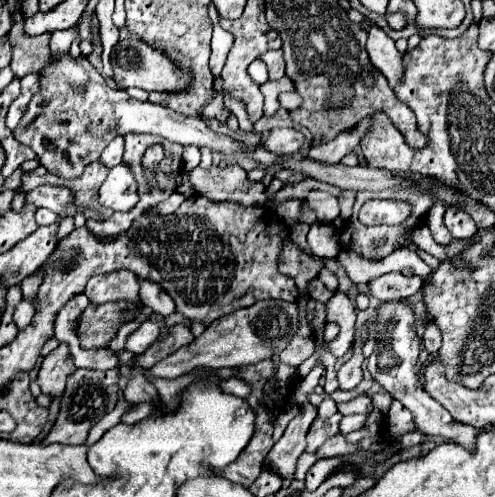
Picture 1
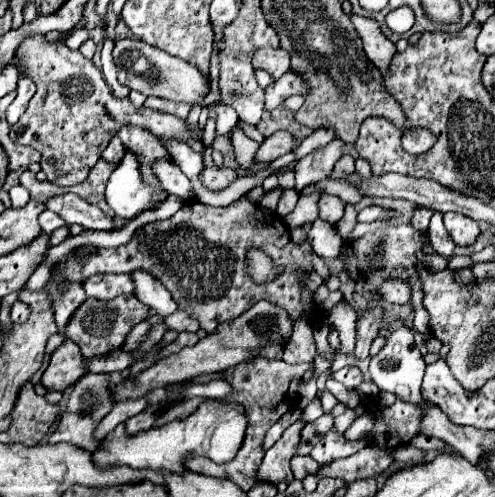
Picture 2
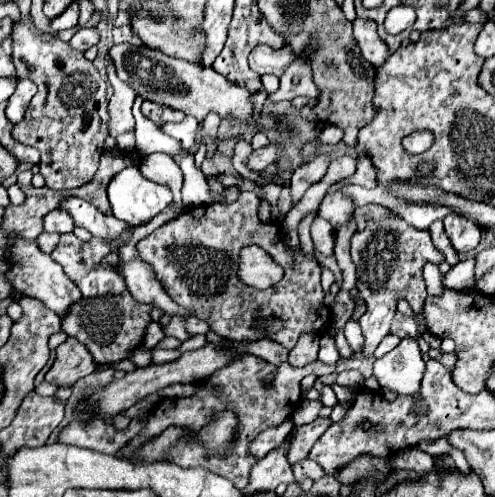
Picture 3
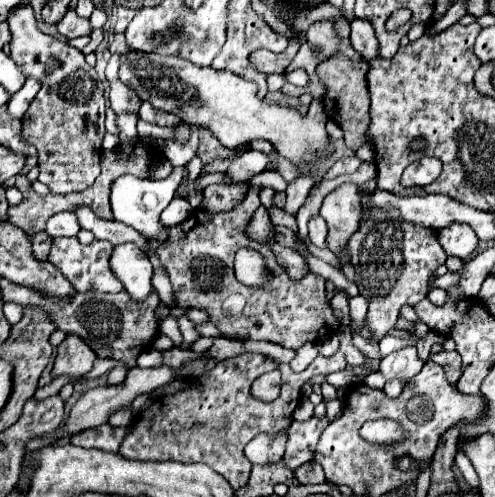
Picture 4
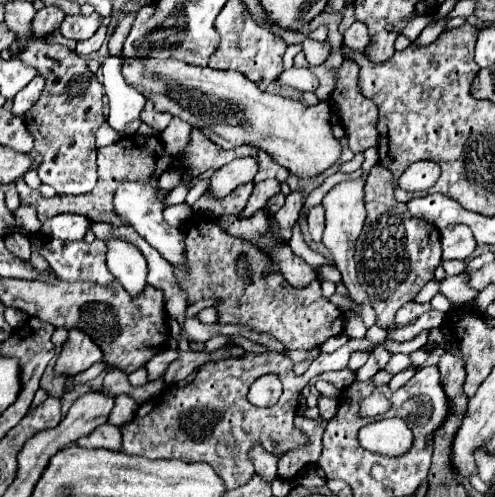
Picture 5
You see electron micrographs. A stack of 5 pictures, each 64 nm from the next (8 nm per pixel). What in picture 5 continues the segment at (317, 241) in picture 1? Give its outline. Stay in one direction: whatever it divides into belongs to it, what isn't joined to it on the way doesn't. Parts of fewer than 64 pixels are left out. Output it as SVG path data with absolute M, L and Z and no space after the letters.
M316 206L316 208L310 210L308 228L310 228L312 240L320 242L322 240L322 232L324 232L324 210L322 210L322 206Z

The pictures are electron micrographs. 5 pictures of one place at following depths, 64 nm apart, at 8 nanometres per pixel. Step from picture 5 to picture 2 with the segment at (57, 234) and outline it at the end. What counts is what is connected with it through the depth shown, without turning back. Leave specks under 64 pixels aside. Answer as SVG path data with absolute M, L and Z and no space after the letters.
M44 210L44 212L38 216L38 222L40 222L40 226L42 226L44 232L54 232L56 228L60 228L60 226L66 224L60 216L56 216L56 212L50 212L50 210Z

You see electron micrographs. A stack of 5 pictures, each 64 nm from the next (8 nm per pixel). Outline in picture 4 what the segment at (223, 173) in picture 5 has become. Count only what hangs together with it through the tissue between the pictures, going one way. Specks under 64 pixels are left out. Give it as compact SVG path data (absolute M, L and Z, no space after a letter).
M246 150L230 168L228 168L228 178L234 182L248 182L250 176L262 172L268 164L268 154L258 152L258 150Z

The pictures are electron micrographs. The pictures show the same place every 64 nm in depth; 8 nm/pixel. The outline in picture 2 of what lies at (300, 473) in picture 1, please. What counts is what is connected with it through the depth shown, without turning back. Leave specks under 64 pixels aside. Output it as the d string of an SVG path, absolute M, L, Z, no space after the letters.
M294 456L292 458L292 472L296 480L304 480L304 476L318 472L320 464L316 464L316 460L312 460L312 456Z

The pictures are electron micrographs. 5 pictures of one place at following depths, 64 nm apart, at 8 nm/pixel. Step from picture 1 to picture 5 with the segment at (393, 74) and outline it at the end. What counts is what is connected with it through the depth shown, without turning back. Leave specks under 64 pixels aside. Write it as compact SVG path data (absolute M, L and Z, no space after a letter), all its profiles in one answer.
M354 22L346 32L344 32L344 46L358 50L358 52L366 52L366 48L370 46L370 36L368 36L368 28L362 22Z

